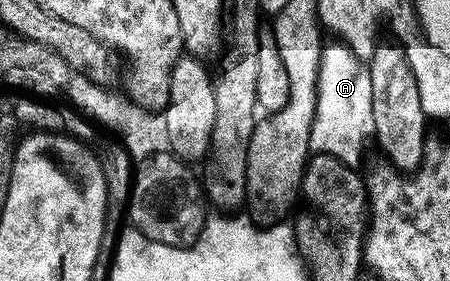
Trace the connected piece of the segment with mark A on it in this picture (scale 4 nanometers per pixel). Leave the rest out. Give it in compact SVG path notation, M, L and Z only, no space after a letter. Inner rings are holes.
M330 42L320 55L317 77L317 107L312 132L309 137L311 150L317 156L329 155L339 163L356 165L364 151L364 141L373 134L371 73L367 62L360 63L351 46L343 42Z

